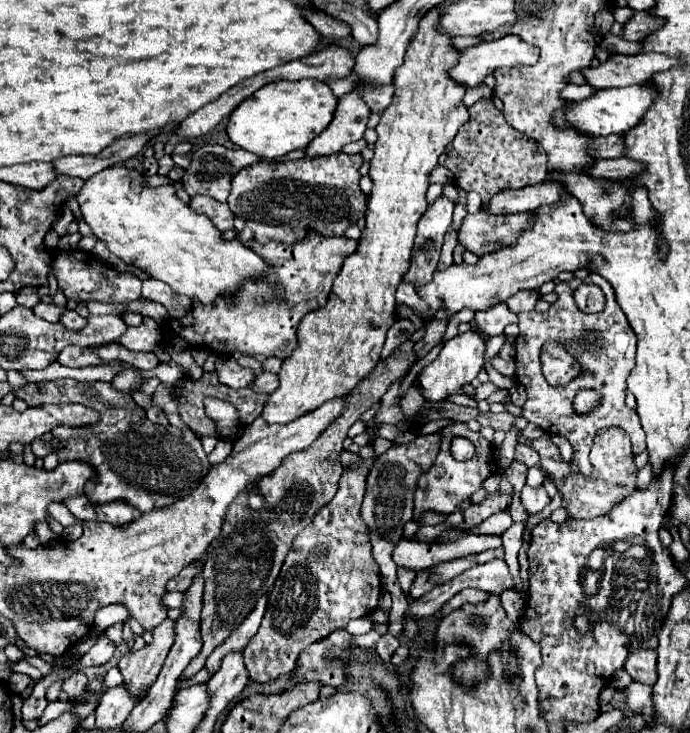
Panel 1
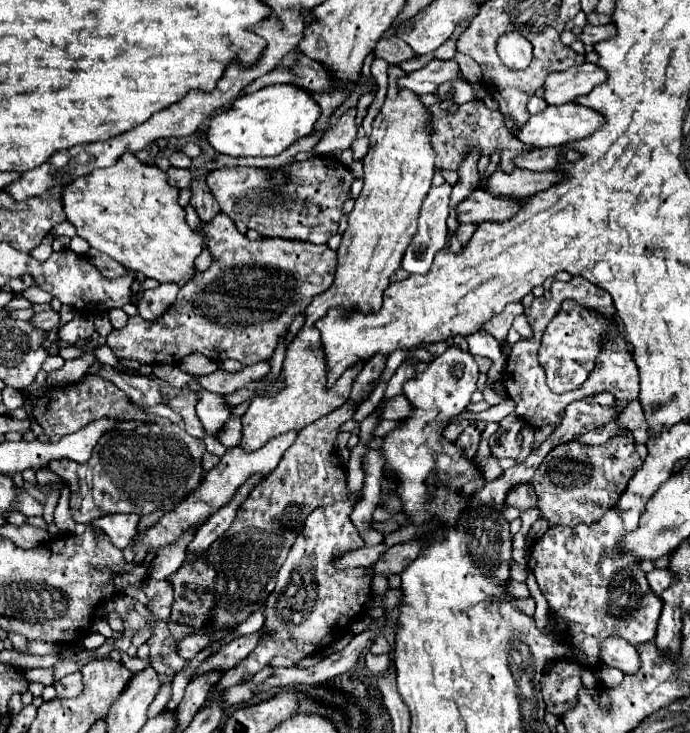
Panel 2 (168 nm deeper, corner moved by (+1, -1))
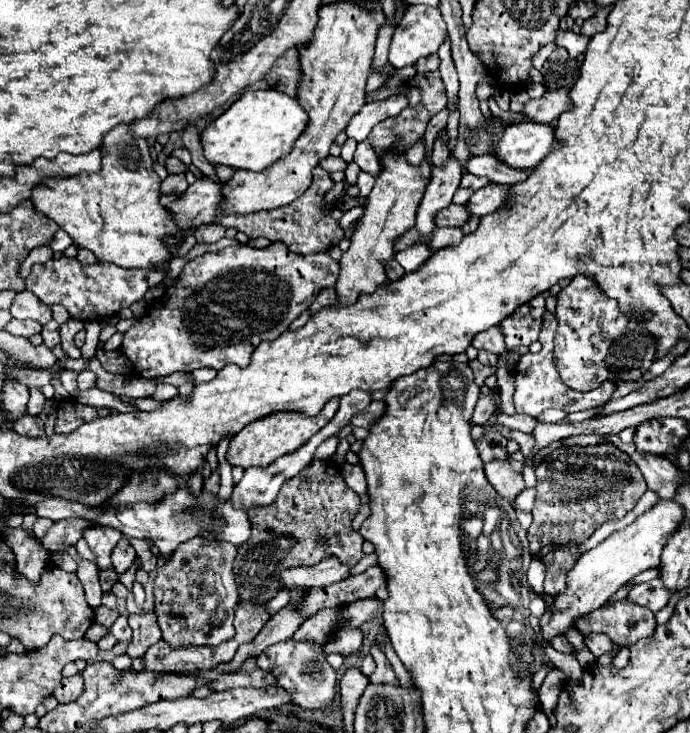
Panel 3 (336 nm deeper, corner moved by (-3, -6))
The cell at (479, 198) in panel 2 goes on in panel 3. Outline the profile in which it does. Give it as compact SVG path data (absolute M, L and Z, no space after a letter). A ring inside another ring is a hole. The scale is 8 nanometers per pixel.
M450 205L446 211L438 211L438 219L434 219L436 227L462 227L470 213L464 205Z

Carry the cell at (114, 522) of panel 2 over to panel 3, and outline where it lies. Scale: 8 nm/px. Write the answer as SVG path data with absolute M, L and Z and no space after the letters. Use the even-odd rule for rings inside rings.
M122 537L120 543L118 543L118 545L114 547L114 551L112 551L112 565L114 565L114 571L116 571L118 575L126 573L126 571L132 567L134 559L136 559L136 551L134 551L132 545L128 543L128 537Z

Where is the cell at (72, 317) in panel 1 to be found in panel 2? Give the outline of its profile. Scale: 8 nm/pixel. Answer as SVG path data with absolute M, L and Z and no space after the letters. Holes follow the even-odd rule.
M48 310L48 312L34 314L32 322L34 322L34 326L38 326L38 328L42 328L42 330L48 330L48 332L50 332L52 328L56 328L56 326L60 324L60 316L58 316L58 312L56 312L56 310Z

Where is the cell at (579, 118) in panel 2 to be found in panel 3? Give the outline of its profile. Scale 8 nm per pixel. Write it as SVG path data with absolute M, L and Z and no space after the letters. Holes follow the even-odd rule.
M526 121L526 123L516 123L504 131L502 139L498 141L498 145L494 149L494 157L512 169L534 169L556 147L560 147L560 145L554 139L552 125L548 125L548 123L538 125L538 123Z

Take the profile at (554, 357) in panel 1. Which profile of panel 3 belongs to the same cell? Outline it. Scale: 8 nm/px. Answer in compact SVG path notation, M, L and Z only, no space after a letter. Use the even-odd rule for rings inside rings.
M590 275L574 277L556 299L558 331L554 339L554 359L564 385L576 391L592 391L608 379L634 383L650 371L654 363L654 337L646 335L634 319L626 319L618 303L614 303Z

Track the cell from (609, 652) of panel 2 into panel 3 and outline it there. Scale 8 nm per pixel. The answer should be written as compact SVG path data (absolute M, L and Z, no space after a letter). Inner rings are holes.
M594 633L594 635L586 635L584 637L584 645L594 653L594 657L600 657L604 655L606 651L610 651L610 647L614 645L608 635L602 635L602 633Z

